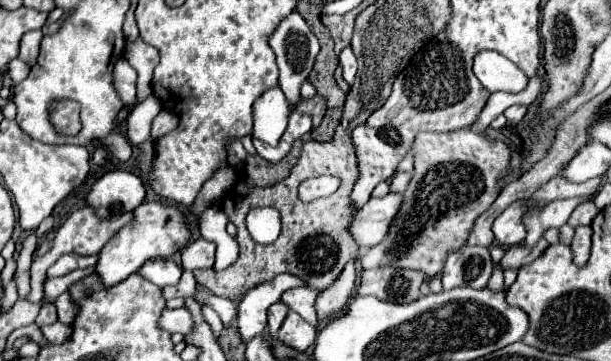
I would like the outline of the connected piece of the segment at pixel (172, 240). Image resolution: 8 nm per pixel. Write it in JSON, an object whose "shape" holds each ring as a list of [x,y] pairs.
{"shape":[[[145,201],[133,211],[133,221],[129,221],[123,229],[119,229],[113,235],[113,239],[109,239],[109,243],[103,247],[95,271],[101,277],[101,283],[117,285],[129,275],[137,273],[149,259],[173,257],[189,243],[189,239],[191,239],[191,223],[175,205]]]}

